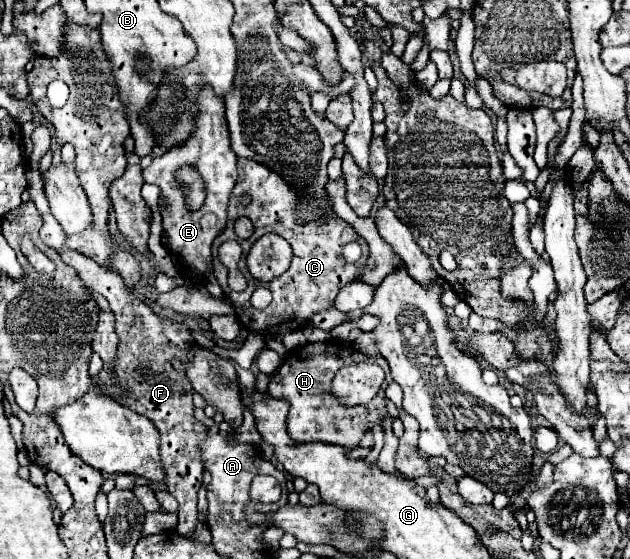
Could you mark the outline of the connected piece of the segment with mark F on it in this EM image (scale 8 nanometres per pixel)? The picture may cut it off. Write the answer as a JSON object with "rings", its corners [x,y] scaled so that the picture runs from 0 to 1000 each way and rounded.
{"rings":[[[48,290],[44,293],[44,340],[48,340],[48,358],[57,365],[57,372],[67,383],[70,404],[63,411],[63,426],[70,436],[92,444],[105,472],[124,483],[130,494],[133,508],[162,526],[181,558],[184,569],[184,597],[190,601],[190,623],[184,633],[184,673],[197,687],[197,694],[210,694],[210,716],[203,723],[213,737],[238,748],[254,780],[257,780],[257,826],[263,837],[263,869],[267,880],[283,894],[283,952],[286,959],[302,959],[308,966],[308,948],[311,948],[311,880],[321,866],[321,819],[317,819],[317,787],[327,784],[330,766],[308,748],[308,726],[305,726],[305,705],[308,694],[298,683],[295,673],[295,655],[305,648],[305,601],[295,580],[283,580],[273,572],[254,572],[235,544],[219,537],[203,515],[197,515],[197,501],[184,494],[184,487],[156,476],[137,458],[127,458],[124,451],[105,447],[102,440],[102,411],[95,401],[86,394],[76,358],[70,351],[70,326],[63,315],[63,290]]]}

